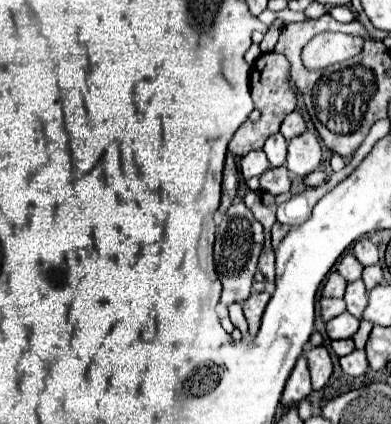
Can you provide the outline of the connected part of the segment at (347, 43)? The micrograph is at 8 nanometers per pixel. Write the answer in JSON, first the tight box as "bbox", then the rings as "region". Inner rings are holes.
{"bbox":[302,32,364,68],"region":[[[322,32],[304,46],[302,60],[308,68],[326,68],[362,52],[364,36]]]}

